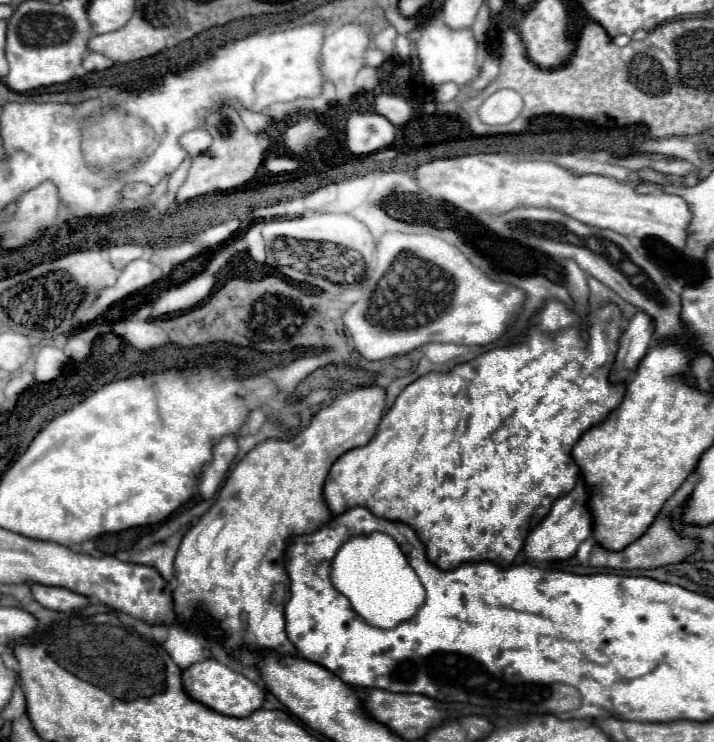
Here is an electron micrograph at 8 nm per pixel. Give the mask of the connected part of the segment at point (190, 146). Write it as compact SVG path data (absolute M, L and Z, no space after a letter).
M195 129L195 131L189 131L181 137L181 147L187 149L191 155L205 151L209 147L209 143L211 143L211 139L205 129Z

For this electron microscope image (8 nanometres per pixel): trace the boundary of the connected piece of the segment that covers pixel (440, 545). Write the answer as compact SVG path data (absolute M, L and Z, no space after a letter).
M553 299L553 301L547 301L543 311L533 319L531 327L523 333L523 341L501 349L491 349L469 363L457 365L449 373L427 373L419 377L415 383L407 385L397 397L397 401L393 403L391 411L383 415L375 431L375 437L367 445L347 451L333 463L323 485L323 499L331 515L337 517L353 507L365 507L375 517L405 523L417 533L417 537L425 545L427 561L439 569L457 569L463 563L475 563L475 561L491 561L503 569L509 567L515 555L521 551L527 533L533 527L537 527L541 519L545 519L551 505L559 497L563 497L577 485L579 467L571 459L573 445L585 431L603 423L607 415L619 407L625 393L623 387L609 387L609 379L605 379L605 375L609 375L609 363L613 363L613 351L617 351L617 339L621 337L621 311L615 305L605 305L599 311L593 311L589 315L589 325L587 325L589 341L581 339L581 329L583 329L581 319L577 319L575 311Z

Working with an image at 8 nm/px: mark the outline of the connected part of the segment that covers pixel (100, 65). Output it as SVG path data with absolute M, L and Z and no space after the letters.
M93 51L83 59L83 67L87 71L101 71L101 69L107 69L111 65L113 65L113 61L109 57L105 57L101 53L93 53Z

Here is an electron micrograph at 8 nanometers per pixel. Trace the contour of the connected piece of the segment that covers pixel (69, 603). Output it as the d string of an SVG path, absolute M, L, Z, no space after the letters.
M33 585L33 597L37 603L41 603L45 609L53 611L77 611L89 605L89 599L85 595L73 593L63 587L47 587L47 585Z

